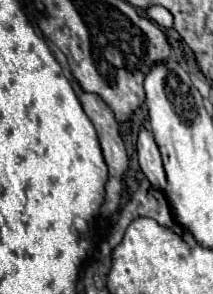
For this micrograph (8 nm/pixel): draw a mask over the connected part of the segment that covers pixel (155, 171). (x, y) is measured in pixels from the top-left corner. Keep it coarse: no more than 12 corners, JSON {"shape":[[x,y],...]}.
{"shape":[[140,125],[136,151],[154,187],[166,187],[162,157],[152,133]]}

